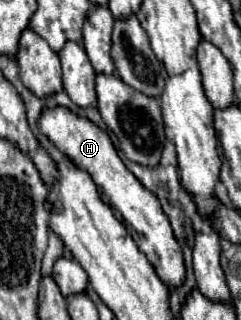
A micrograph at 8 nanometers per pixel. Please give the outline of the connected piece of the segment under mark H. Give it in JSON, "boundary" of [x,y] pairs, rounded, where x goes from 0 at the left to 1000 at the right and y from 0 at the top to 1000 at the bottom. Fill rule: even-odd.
{"boundary":[[[274,334],[174,347],[158,397],[324,528],[349,528],[382,553],[407,597],[423,603],[423,628],[465,653],[473,678],[523,703],[581,784],[639,828],[656,866],[697,897],[747,897],[772,872],[772,834],[755,809],[755,772],[739,772],[739,753],[722,747],[705,691],[689,684],[689,672],[672,672],[656,622],[639,622],[639,609],[622,609],[622,597],[606,597],[606,584],[589,584],[589,572],[573,572],[573,559],[523,528],[448,416],[398,397],[382,378],[315,366]]]}

